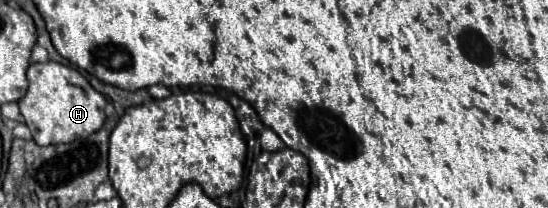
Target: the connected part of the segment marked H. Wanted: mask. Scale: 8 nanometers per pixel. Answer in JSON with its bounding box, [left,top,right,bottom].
[19,62,107,146]

